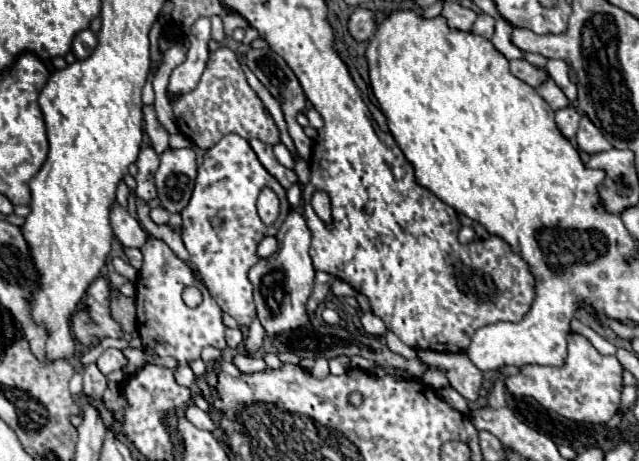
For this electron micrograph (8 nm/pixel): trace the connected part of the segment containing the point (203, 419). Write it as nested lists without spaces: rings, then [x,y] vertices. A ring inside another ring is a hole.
[[[189,403],[189,407],[185,409],[185,417],[195,425],[195,427],[199,427],[199,429],[205,429],[205,431],[215,431],[215,423],[211,421],[211,417],[205,413],[205,411],[201,411],[199,407],[195,407],[193,403]]]

